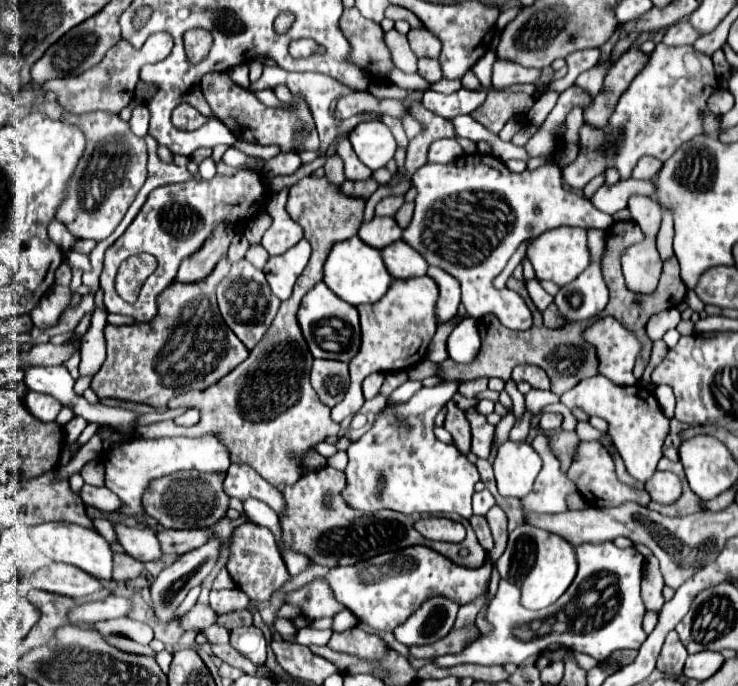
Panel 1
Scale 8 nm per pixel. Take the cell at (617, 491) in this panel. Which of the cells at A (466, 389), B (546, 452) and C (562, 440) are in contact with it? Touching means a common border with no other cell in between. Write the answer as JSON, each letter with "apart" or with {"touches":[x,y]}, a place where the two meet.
{"A":"apart","B":{"touches":[572,481]},"C":{"touches":[574,456]}}

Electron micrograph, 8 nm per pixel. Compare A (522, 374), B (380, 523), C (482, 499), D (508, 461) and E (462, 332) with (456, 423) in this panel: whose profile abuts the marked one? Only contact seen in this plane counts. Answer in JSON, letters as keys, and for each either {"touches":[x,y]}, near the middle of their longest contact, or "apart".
{"A":"apart","B":"apart","C":"apart","D":"apart","E":"apart"}

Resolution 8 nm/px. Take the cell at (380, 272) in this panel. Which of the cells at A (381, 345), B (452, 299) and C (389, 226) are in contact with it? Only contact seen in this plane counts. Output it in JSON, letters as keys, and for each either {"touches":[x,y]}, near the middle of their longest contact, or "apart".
{"A":{"touches":[379,298]},"B":"apart","C":{"touches":[368,244]}}

